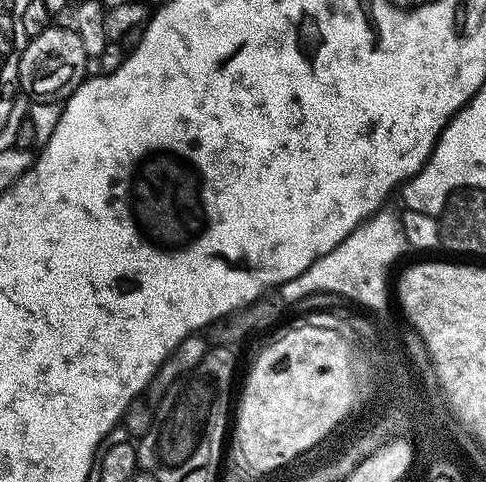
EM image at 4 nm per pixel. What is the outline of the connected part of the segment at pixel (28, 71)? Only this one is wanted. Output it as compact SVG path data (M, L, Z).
M53 26L50 30L35 35L34 38L32 35L26 41L17 69L20 93L38 102L60 103L85 81L87 77L85 63L87 63L87 57L83 42L73 28L60 30L59 27Z

